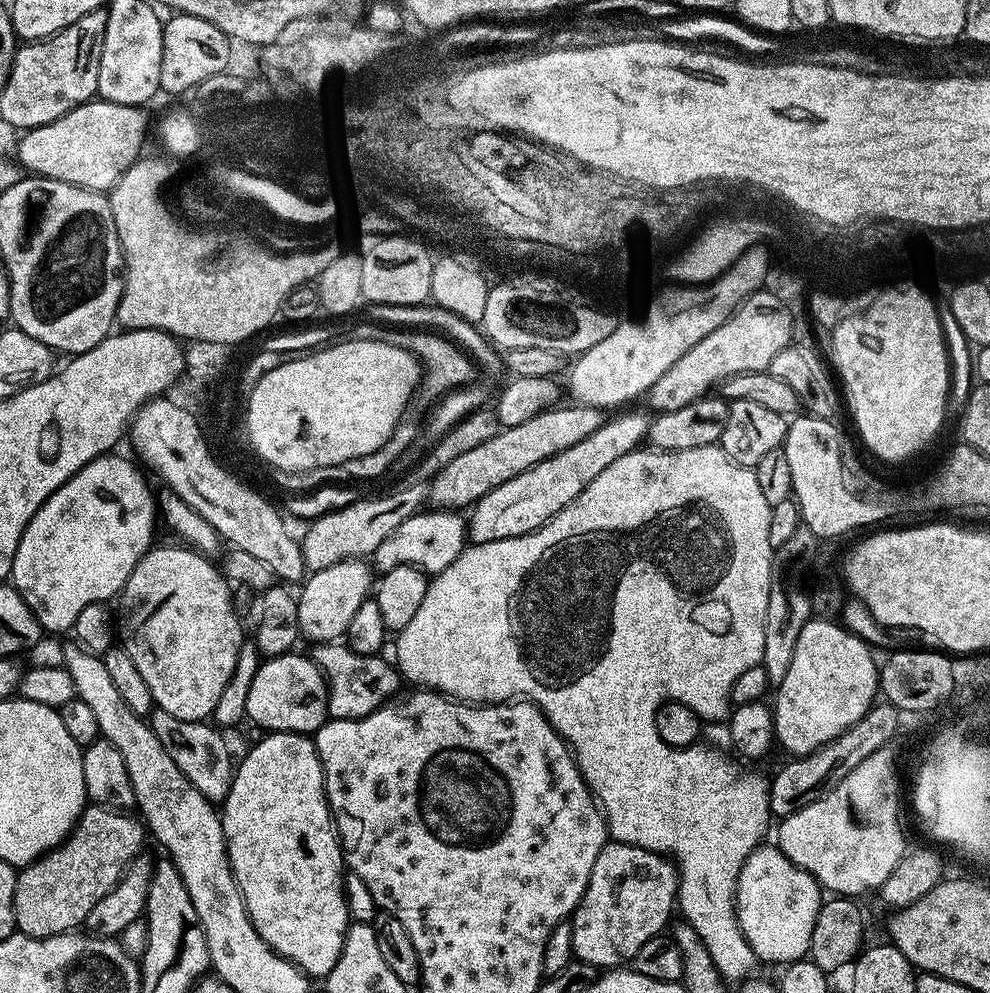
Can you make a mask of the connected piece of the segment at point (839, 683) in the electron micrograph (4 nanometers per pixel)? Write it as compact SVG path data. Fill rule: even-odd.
M810 622L802 627L798 637L796 656L791 659L789 673L778 687L780 697L774 703L772 721L778 737L778 744L785 748L789 757L810 754L818 750L821 744L828 744L845 728L854 726L877 703L880 692L880 670L878 660L871 656L873 649L864 647L859 639L845 630L839 623L816 624Z

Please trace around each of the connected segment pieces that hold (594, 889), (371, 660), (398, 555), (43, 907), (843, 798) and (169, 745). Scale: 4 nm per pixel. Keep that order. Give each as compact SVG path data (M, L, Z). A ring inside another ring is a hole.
M610 840L599 851L587 890L570 917L572 952L577 961L610 970L629 963L643 943L661 935L675 909L679 874L666 856Z
M344 642L316 644L313 649L310 655L324 670L324 679L328 681L328 714L333 720L357 720L369 716L401 691L402 677L396 665L386 662L378 654L358 654Z
M421 510L406 518L406 522L402 522L402 526L398 526L398 530L394 530L394 534L390 534L390 538L384 539L382 546L372 552L370 560L377 573L394 570L394 566L414 564L429 574L435 574L446 570L446 566L450 566L450 562L458 558L458 554L466 546L465 517L456 510L431 511Z
M89 803L84 811L80 814L80 819L76 821L76 827L72 833L64 839L64 843L47 852L45 856L39 856L35 862L27 865L16 877L16 926L23 935L33 936L34 938L42 938L43 936L57 936L63 932L71 932L79 929L81 925L87 921L90 910L94 910L94 906L98 906L98 902L102 902L102 898L106 898L106 894L110 894L110 890L114 890L114 886L119 882L129 864L141 855L144 844L144 836L146 840L146 828L143 823L135 815L129 814L124 810L115 808L103 808L101 804Z
M891 747L879 748L874 754L870 754L870 758L866 758L866 762L862 762L859 766L854 766L854 770L850 770L850 774L846 774L846 778L842 778L842 782L838 782L838 786L834 790L830 790L822 798L818 798L814 802L810 802L804 808L800 808L794 814L783 817L779 821L780 824L780 841L778 847L781 852L787 854L792 864L796 864L802 870L806 870L820 884L821 889L830 891L840 898L860 898L863 892L871 890L879 890L885 882L890 878L890 874L894 870L894 866L898 866L898 862L906 855L904 848L904 832L900 829L900 784L896 781L896 756L892 753Z
M156 708L151 713L150 723L158 742L166 746L166 754L174 758L174 766L178 766L178 770L182 770L182 774L186 774L186 778L190 778L190 782L194 782L194 786L202 790L206 799L213 802L224 801L234 775L234 759L228 753L228 744L224 741L225 733L203 720L174 718L174 714L161 708Z

